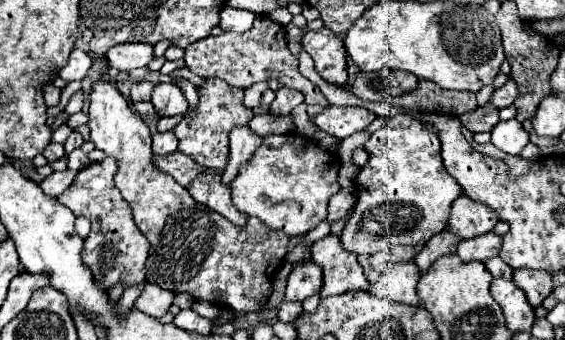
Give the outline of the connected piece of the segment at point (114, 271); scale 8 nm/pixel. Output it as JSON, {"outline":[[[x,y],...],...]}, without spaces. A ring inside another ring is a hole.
{"outline":[[[106,157],[100,163],[92,163],[78,171],[72,185],[58,197],[58,201],[76,217],[86,217],[92,223],[92,229],[88,237],[84,239],[84,253],[82,261],[86,261],[86,267],[94,271],[94,281],[98,281],[100,289],[106,289],[106,293],[116,285],[122,283],[124,287],[138,285],[146,279],[146,257],[148,257],[148,241],[138,231],[130,205],[126,201],[120,201],[120,191],[116,185],[112,185],[112,177],[116,173],[118,165],[114,159]]]}

